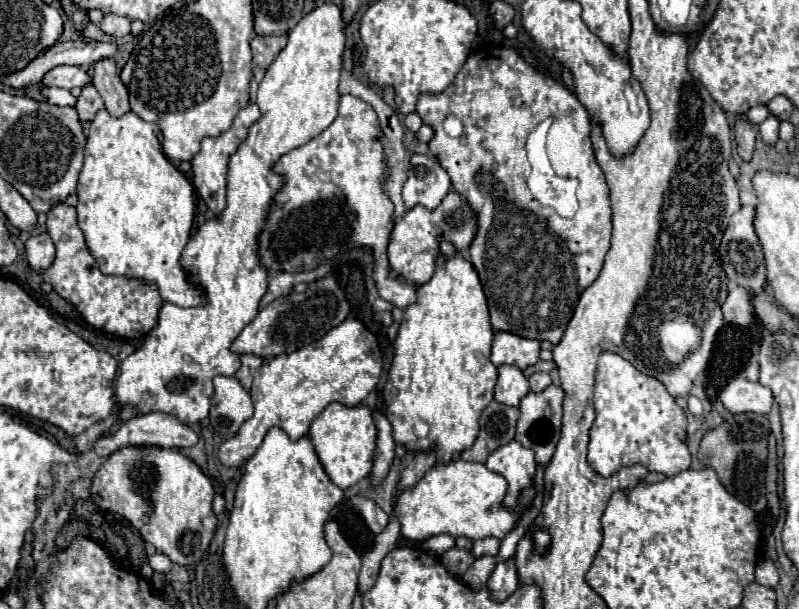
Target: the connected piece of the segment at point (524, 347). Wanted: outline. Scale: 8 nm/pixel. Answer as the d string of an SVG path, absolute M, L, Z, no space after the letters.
M498 331L494 335L492 343L492 363L498 365L516 365L520 369L526 369L534 363L538 363L540 355L540 343L534 339L524 339L520 335Z

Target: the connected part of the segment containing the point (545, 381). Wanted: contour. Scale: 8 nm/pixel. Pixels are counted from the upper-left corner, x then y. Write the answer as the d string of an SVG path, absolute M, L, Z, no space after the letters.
M532 373L530 375L530 389L532 391L542 391L544 387L550 385L550 375L548 373Z

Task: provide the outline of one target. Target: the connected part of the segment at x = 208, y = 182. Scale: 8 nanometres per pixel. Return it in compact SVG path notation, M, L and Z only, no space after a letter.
M248 103L238 117L232 123L232 129L218 135L218 137L206 137L202 141L202 149L200 153L192 159L192 173L194 173L194 187L198 189L200 197L206 201L208 209L212 209L216 215L226 207L226 165L228 165L228 157L238 149L238 145L246 139L248 127L260 117L260 111L254 103Z

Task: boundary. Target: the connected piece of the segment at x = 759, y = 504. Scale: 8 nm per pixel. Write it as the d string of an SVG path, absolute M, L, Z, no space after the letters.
M740 413L732 415L720 427L708 431L700 443L698 457L702 463L710 465L716 473L720 483L740 499L744 505L752 507L752 511L762 513L766 509L766 493L764 493L764 469L768 459L768 435L770 435L770 421L766 415L758 413Z

